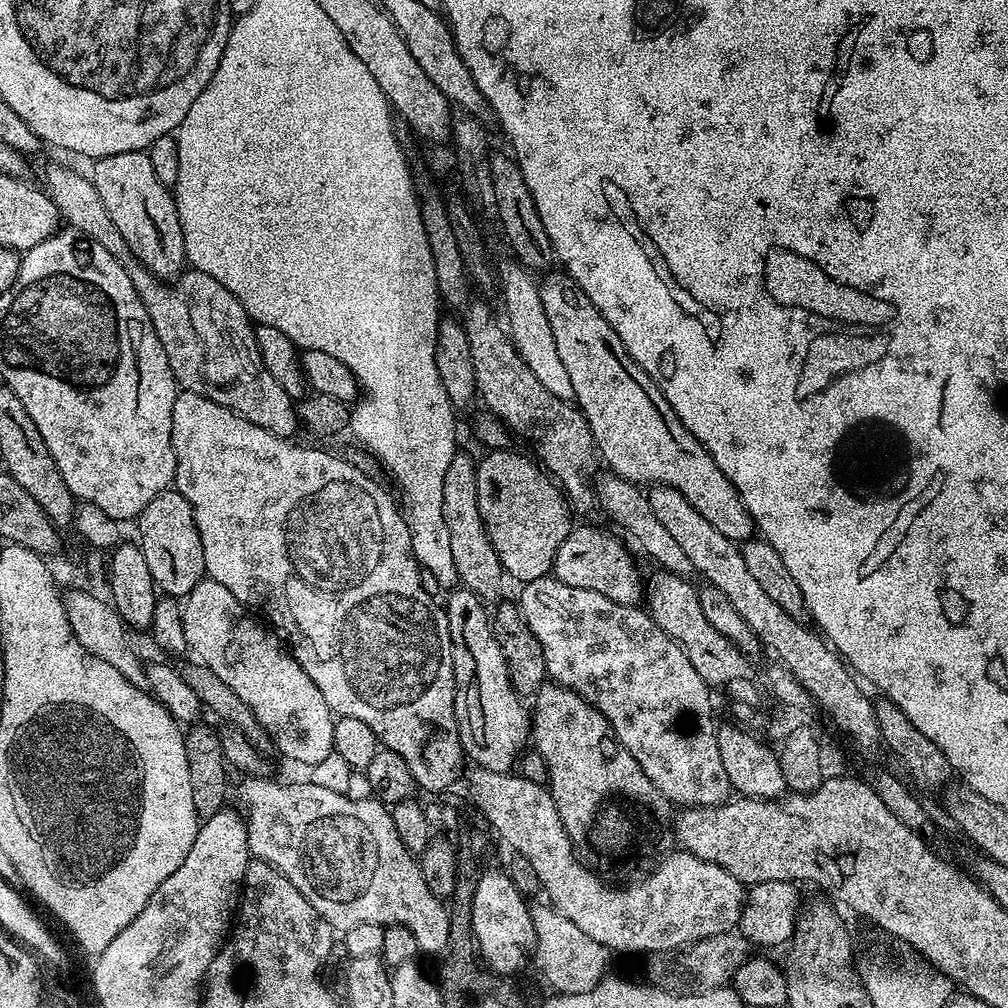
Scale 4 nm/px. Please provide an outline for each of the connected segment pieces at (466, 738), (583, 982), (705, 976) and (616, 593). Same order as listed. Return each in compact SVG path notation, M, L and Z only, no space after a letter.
M515 690L496 694L496 706L494 698L488 706L472 706L459 717L458 727L465 757L475 767L486 770L511 773L517 767L518 757L530 744L530 712Z
M547 903L531 905L534 934L536 935L536 951L534 968L544 975L546 983L556 994L586 994L586 990L594 990L601 980L609 975L609 949L602 947L594 938L590 938L570 918L566 918Z
M733 930L702 938L693 944L677 948L675 952L654 952L647 957L647 983L663 992L673 992L676 996L701 996L725 987L732 975L750 959L750 942L739 931Z
M573 527L566 542L562 542L558 548L551 575L566 586L594 590L594 594L602 594L602 598L610 598L610 602L639 605L646 596L645 577L640 577L640 568L635 558L628 553L629 545L619 535L616 536L600 528Z

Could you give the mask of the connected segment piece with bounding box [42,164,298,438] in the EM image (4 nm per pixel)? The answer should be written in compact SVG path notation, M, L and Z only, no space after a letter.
M56 164L45 174L42 184L60 212L61 221L110 250L126 274L130 274L130 282L134 282L134 290L138 290L146 314L150 314L158 342L162 342L162 350L166 350L177 385L183 391L202 394L218 402L218 406L234 410L234 414L246 418L246 422L254 422L254 426L262 426L262 430L270 430L270 434L295 437L298 417L293 397L288 396L270 375L270 370L266 370L262 354L258 354L253 321L249 320L238 298L234 298L222 282L210 278L210 274L185 270L169 286L146 270L130 246L126 246L126 238L118 234L118 226L114 226L110 214L106 214L98 190L85 173L83 176L64 164Z

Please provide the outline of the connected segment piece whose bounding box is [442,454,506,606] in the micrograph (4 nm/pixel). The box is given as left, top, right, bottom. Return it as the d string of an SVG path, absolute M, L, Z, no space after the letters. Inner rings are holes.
M457 454L453 457L450 462L450 470L446 470L446 478L442 482L442 518L446 518L446 530L450 530L450 551L454 554L455 575L460 575L459 583L472 591L485 605L492 606L501 599L499 596L500 591L504 588L506 573L498 554L494 550L494 546L490 546L490 538L484 529L482 514L478 514L476 465L477 461L475 459L471 460L470 457L463 456L463 454Z

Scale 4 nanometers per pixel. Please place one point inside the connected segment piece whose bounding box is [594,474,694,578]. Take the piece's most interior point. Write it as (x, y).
(628, 506)

